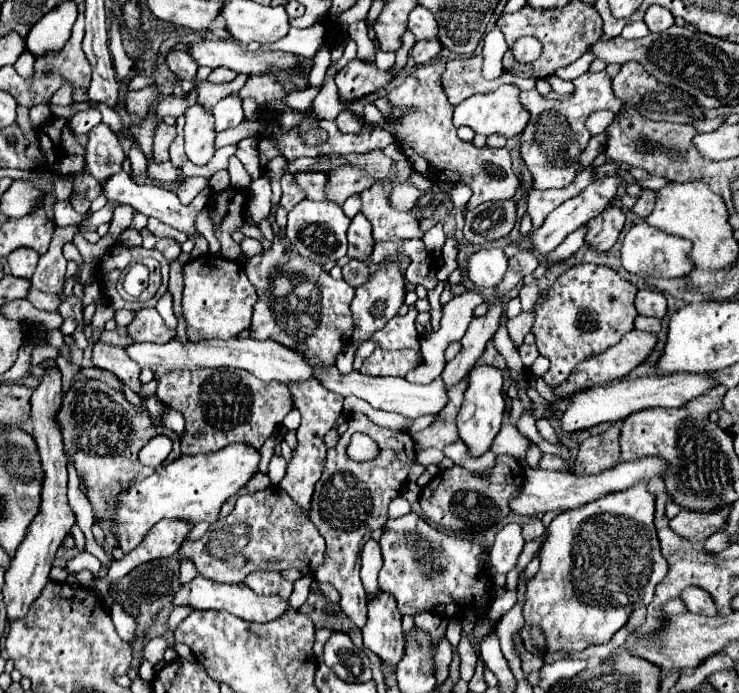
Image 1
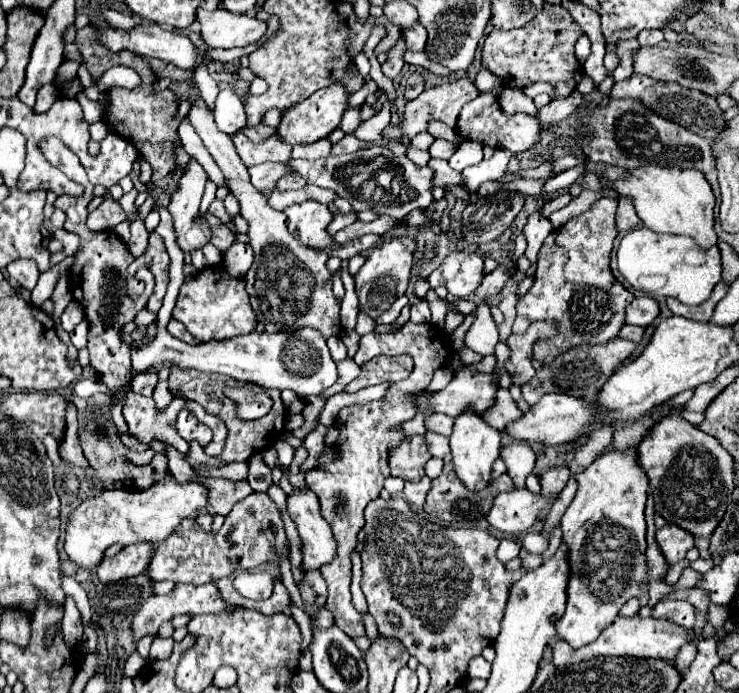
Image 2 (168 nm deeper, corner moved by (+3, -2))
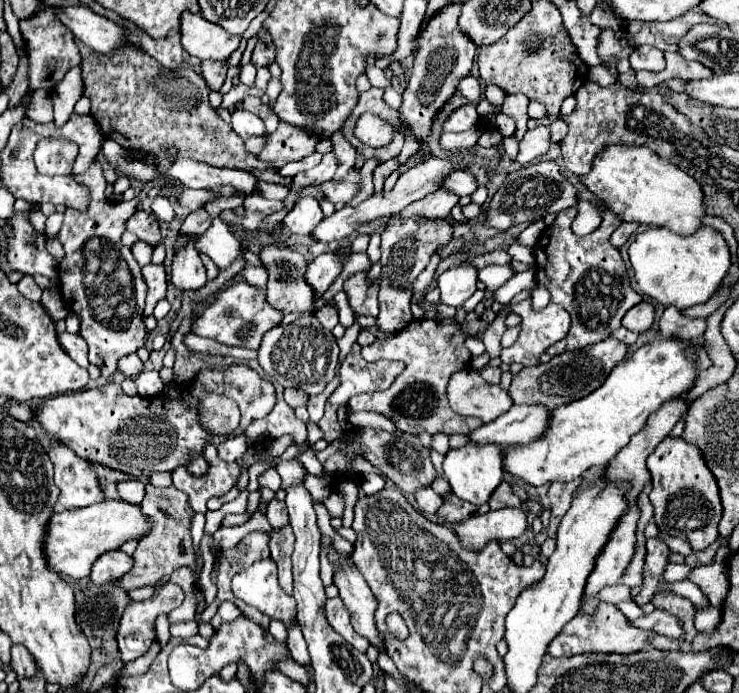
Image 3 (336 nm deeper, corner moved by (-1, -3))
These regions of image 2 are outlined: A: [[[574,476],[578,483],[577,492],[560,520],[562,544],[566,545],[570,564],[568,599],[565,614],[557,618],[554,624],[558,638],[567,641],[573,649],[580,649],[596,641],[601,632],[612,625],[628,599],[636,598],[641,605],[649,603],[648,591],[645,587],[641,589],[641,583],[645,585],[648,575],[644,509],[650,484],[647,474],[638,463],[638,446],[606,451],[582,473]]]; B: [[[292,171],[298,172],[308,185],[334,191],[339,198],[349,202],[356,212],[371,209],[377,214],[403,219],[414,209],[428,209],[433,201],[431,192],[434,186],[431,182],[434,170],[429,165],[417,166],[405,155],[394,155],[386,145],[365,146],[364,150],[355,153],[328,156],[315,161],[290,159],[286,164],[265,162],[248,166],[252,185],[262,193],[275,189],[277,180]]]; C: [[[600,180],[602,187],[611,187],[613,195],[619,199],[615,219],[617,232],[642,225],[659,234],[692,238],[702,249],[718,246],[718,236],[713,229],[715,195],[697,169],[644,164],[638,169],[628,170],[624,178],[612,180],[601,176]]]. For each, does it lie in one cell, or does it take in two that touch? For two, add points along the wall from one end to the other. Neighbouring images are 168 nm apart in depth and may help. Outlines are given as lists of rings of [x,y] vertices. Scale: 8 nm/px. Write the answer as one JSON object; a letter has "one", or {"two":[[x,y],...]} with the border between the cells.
{"A":"one","B":"one","C":{"two":[[619,199],[627,197],[631,201],[641,224]]}}

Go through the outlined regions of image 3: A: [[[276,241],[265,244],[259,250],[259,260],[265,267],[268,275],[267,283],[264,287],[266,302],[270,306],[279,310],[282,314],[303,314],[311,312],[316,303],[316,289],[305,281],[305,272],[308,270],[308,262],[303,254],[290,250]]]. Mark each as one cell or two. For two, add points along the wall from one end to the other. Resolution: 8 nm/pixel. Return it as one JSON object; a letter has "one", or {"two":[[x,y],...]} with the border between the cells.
{"A":"one"}

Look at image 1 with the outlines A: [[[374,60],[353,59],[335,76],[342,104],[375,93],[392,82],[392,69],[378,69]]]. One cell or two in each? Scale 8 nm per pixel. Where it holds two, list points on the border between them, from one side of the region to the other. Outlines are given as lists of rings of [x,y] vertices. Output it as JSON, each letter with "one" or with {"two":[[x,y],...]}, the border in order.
{"A":"one"}

